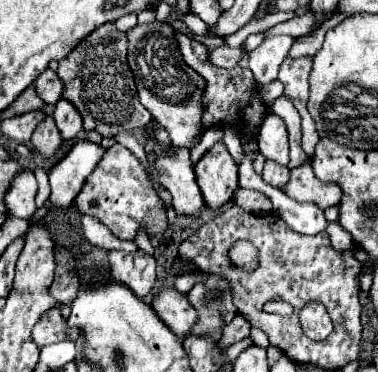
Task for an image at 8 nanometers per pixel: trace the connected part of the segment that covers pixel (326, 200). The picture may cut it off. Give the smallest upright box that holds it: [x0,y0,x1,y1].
[284,163,342,209]

